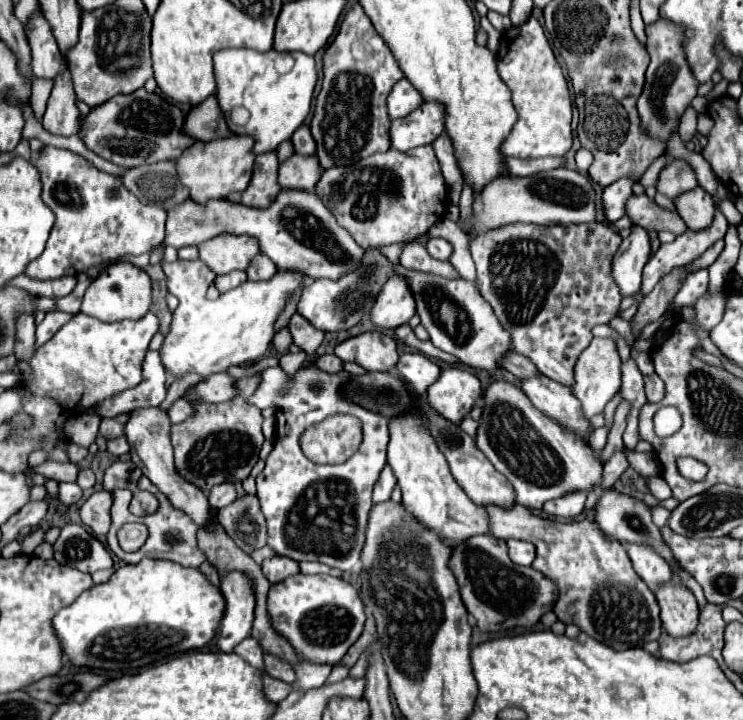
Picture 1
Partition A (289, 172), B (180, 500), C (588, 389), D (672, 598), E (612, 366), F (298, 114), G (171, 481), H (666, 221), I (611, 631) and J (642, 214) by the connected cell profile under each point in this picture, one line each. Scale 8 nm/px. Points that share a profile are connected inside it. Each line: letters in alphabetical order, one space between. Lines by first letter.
A
B G
C E
D
F
H J
I

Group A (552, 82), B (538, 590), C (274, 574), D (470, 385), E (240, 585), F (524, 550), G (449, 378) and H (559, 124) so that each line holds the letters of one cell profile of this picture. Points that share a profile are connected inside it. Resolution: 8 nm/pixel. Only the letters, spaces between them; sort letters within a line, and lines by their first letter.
A H
B
C
D G
E
F

